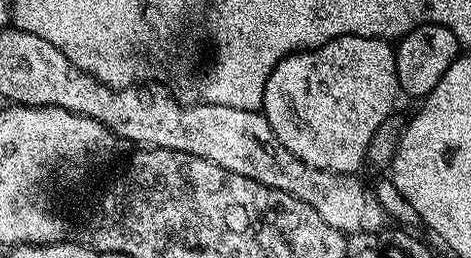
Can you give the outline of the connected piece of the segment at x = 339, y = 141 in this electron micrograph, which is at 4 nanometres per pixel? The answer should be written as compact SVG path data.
M340 35L321 47L287 55L266 81L262 113L270 129L274 129L278 141L282 141L282 145L286 145L294 157L323 171L350 175L359 172L360 166L365 166L370 139L377 132L378 125L393 114L392 106L396 103L396 95L400 94L396 49L389 40Z

